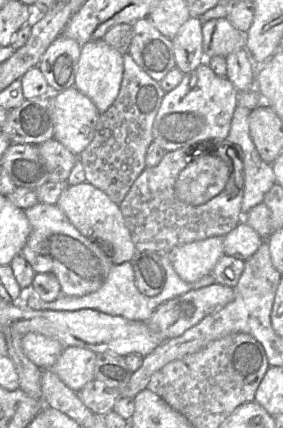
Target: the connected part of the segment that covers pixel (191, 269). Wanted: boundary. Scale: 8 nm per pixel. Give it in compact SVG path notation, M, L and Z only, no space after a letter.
M214 236L180 245L166 254L182 280L195 282L211 274L218 259L224 255L223 237Z

